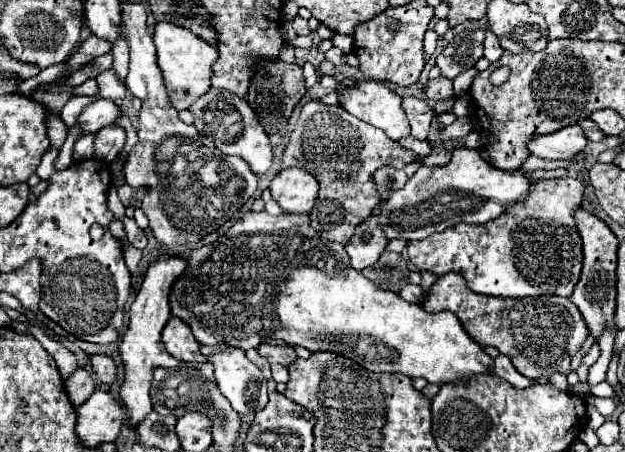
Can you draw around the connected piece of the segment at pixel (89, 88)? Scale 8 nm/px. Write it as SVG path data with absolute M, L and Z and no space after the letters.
M87 79L83 85L75 87L75 89L73 89L73 93L75 93L75 95L89 95L89 97L93 97L93 95L97 95L97 93L99 93L97 81L95 81L95 79Z

